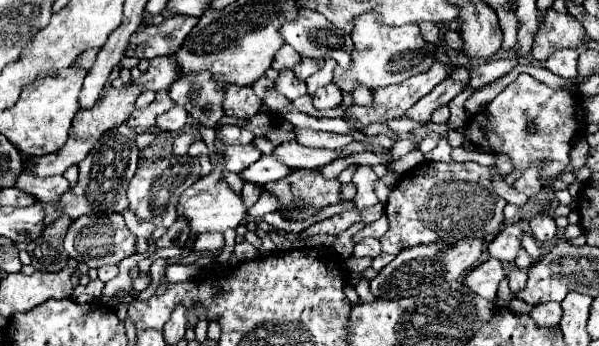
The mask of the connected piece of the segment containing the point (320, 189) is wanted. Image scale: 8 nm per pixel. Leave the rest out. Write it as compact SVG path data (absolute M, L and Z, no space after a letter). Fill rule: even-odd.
M302 169L276 183L268 183L266 189L276 193L280 207L292 207L290 219L308 219L326 205L336 205L340 201L340 181L324 179L320 173ZM302 203L302 207L296 207Z

